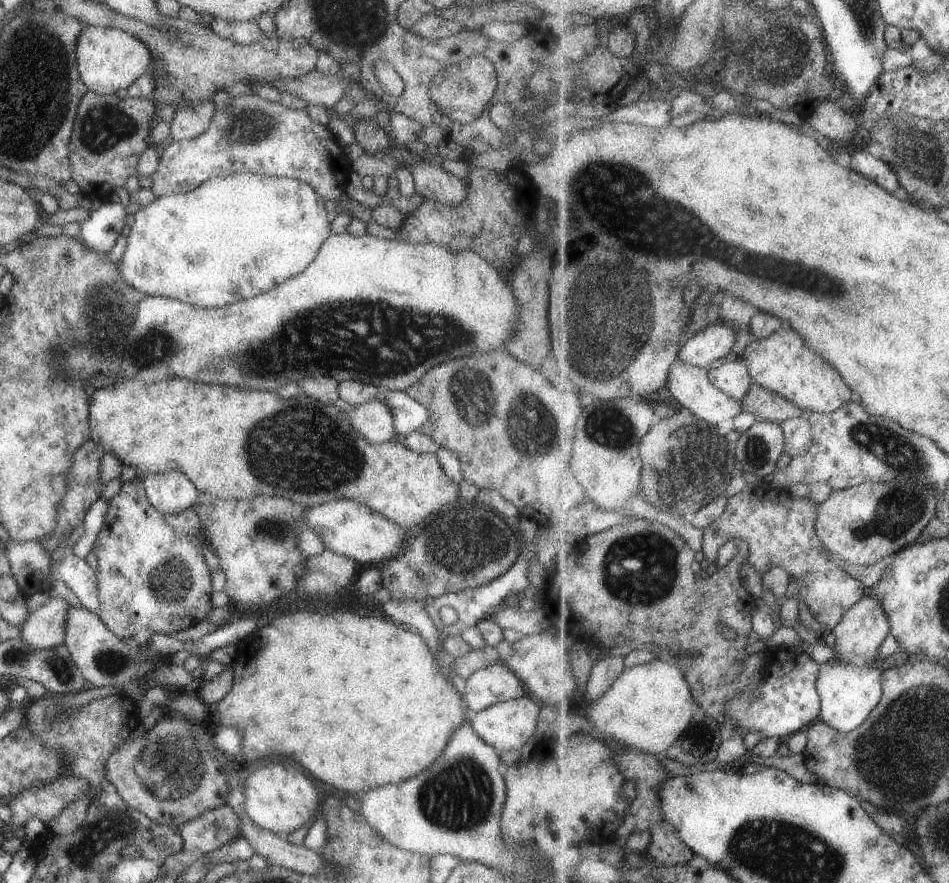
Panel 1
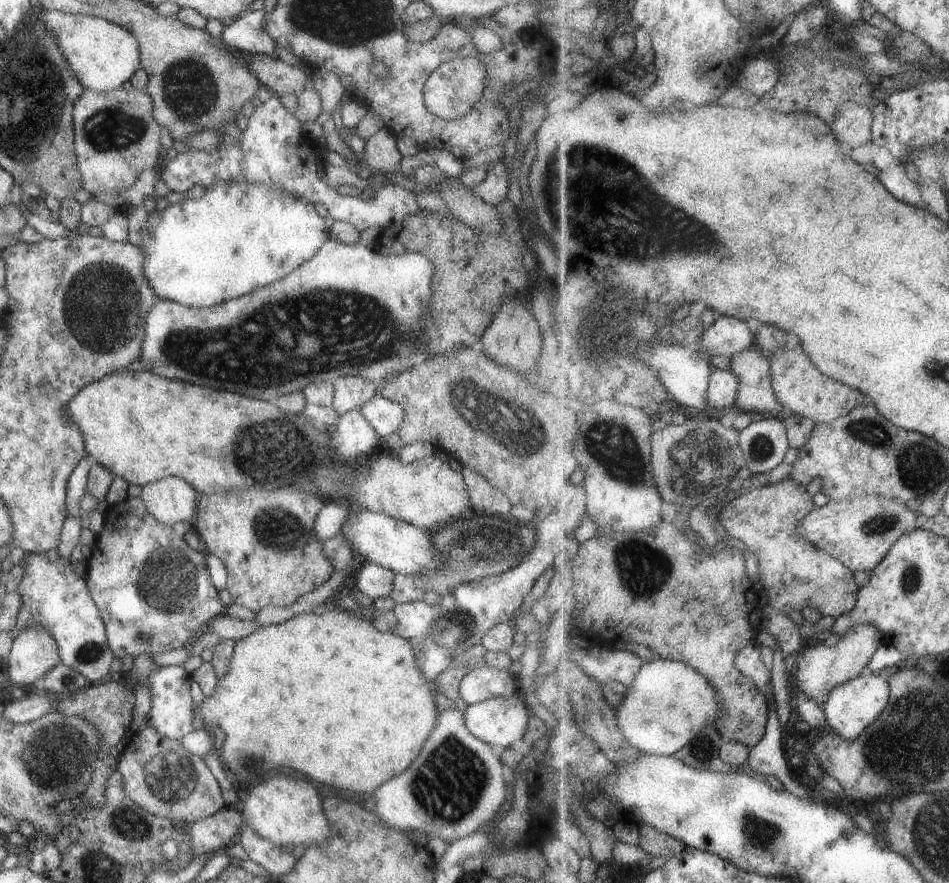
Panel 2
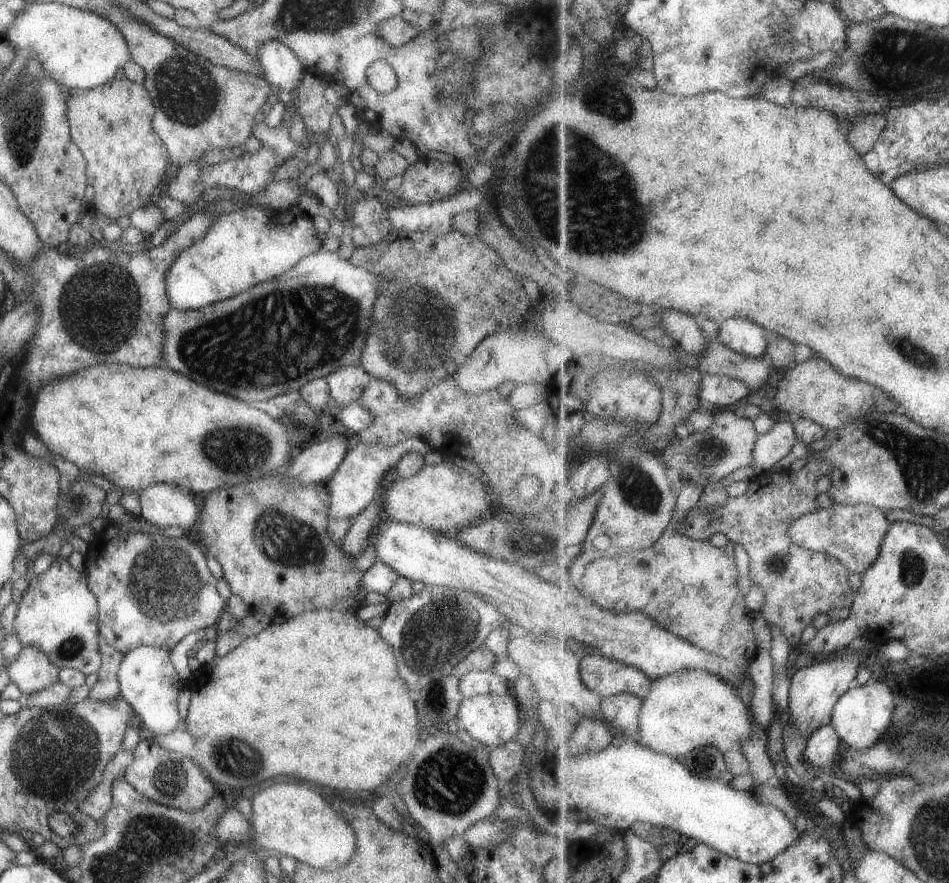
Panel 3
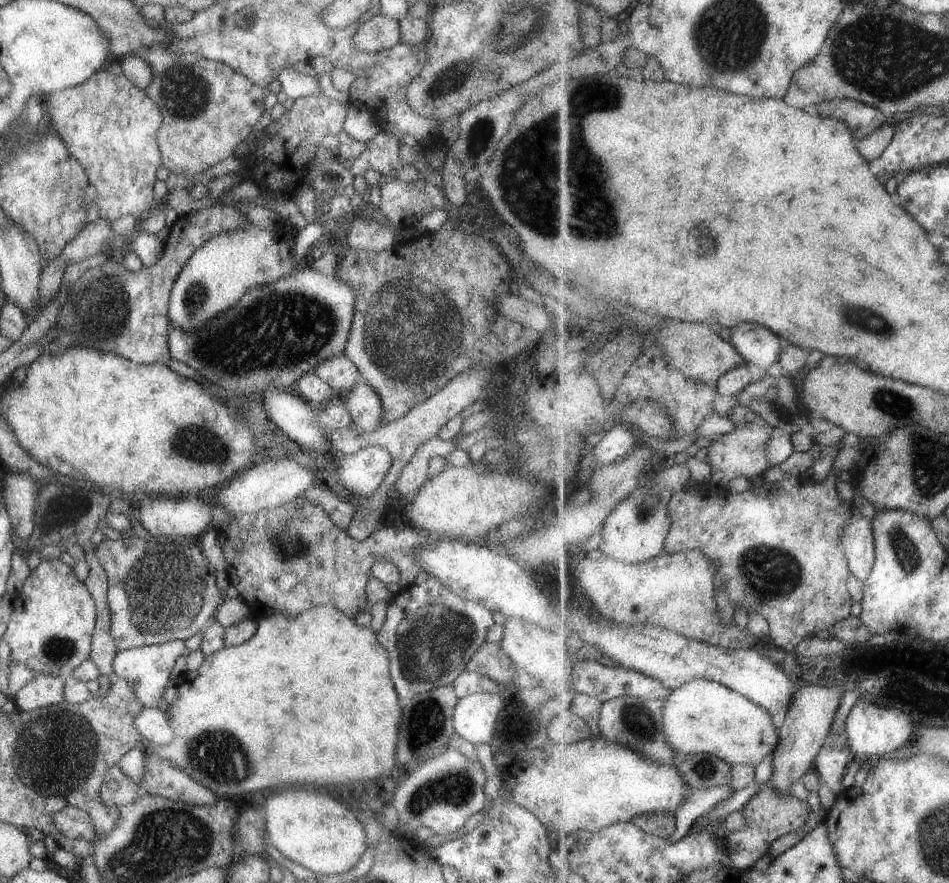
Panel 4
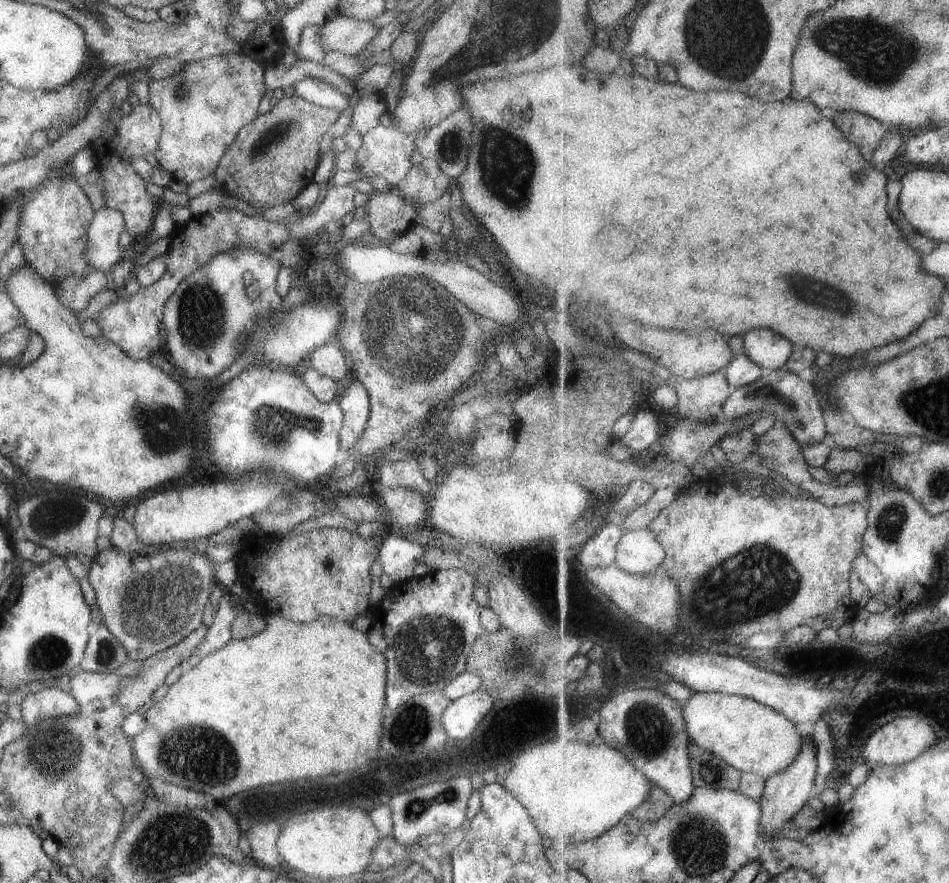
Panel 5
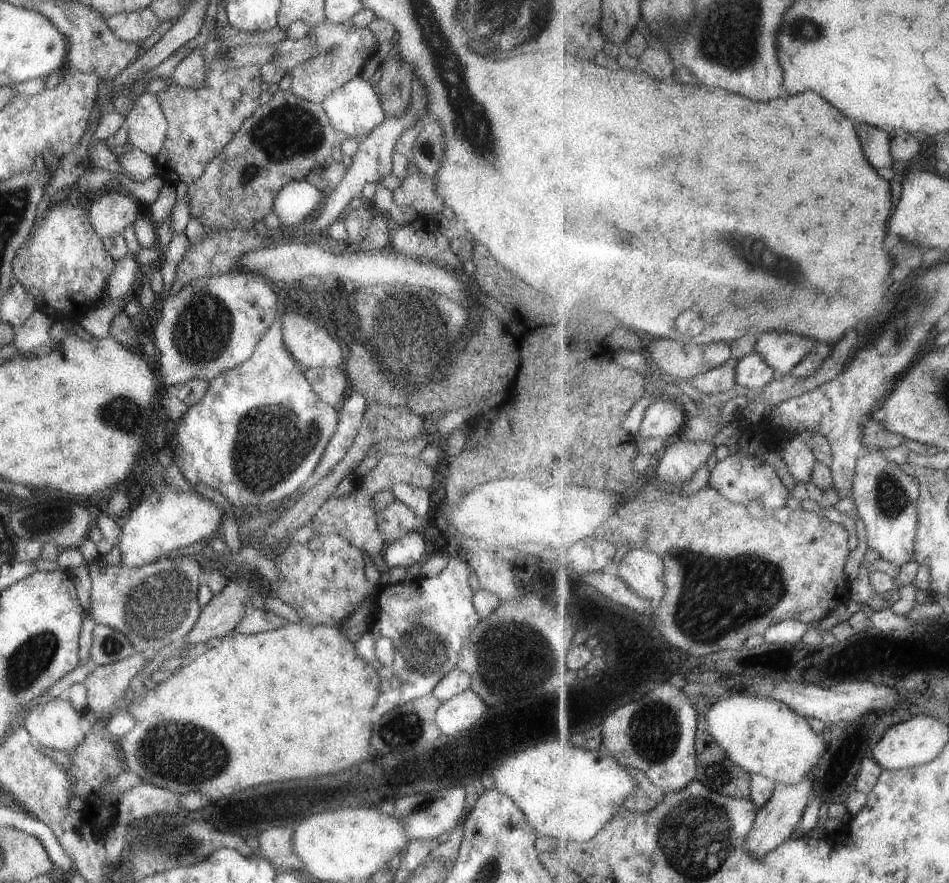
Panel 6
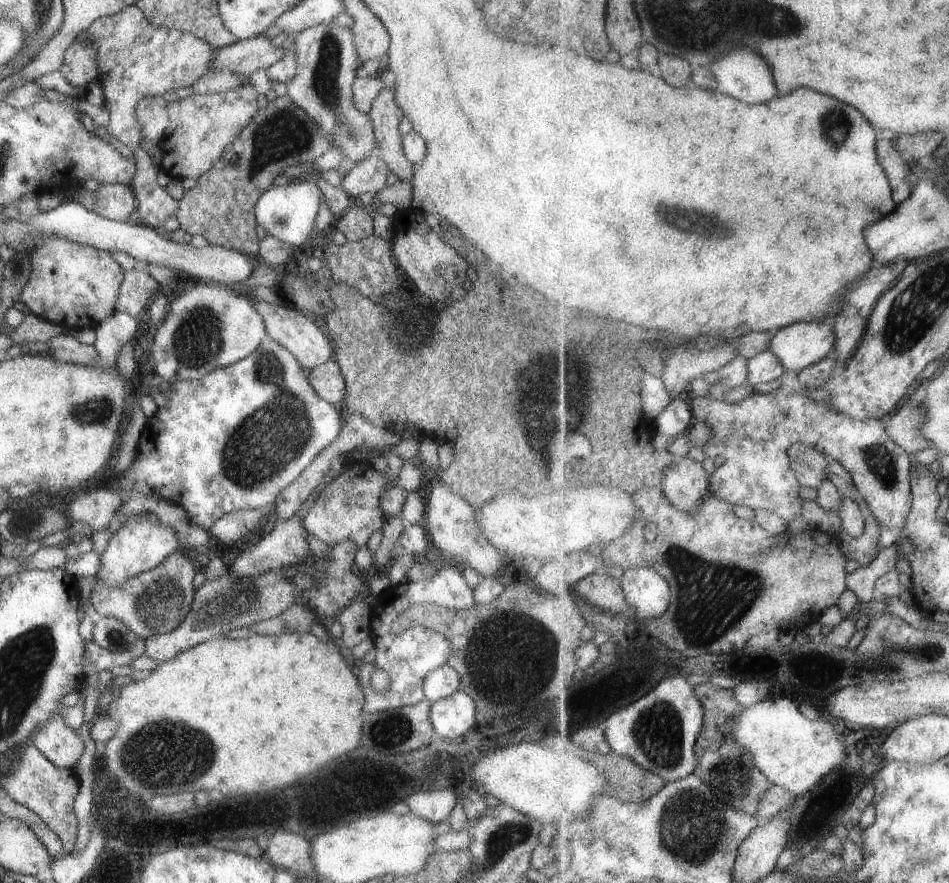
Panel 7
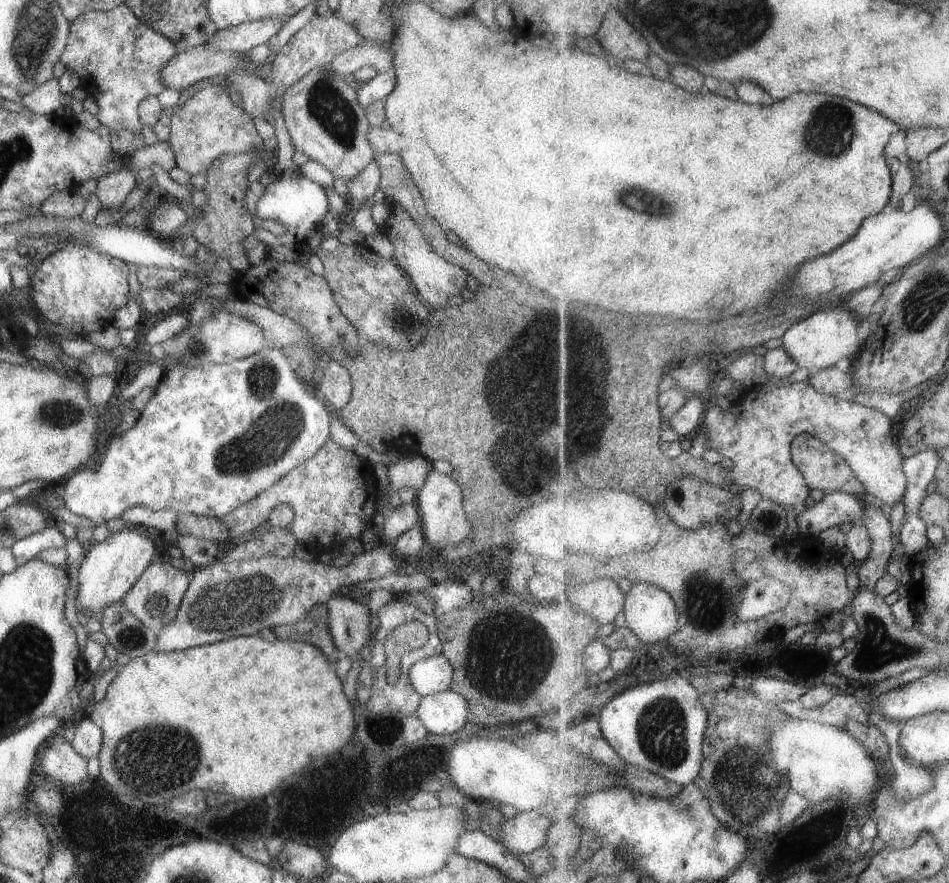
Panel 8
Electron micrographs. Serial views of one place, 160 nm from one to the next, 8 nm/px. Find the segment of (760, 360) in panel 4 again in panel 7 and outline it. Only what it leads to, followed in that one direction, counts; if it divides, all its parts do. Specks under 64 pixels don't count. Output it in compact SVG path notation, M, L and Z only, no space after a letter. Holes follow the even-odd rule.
M827 320L798 322L774 332L769 349L786 370L800 372L836 350L834 326Z

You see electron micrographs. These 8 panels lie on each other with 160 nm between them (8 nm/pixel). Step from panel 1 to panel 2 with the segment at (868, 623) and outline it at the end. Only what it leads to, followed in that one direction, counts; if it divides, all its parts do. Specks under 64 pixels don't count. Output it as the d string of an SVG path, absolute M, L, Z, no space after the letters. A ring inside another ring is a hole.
M861 624L861 626L849 628L845 632L845 636L841 636L835 646L828 647L819 642L807 649L800 662L795 665L792 671L793 676L803 692L807 692L811 698L819 700L824 706L835 686L841 686L847 680L858 678L862 673L866 672L866 666L873 658L873 654L885 644L885 641L886 635L883 630L879 630L873 624Z

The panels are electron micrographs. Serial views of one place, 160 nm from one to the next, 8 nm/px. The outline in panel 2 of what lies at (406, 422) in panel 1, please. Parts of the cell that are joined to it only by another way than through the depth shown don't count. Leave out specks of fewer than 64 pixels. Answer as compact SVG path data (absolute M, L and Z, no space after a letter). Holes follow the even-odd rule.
M374 395L358 410L365 420L371 422L371 426L377 430L380 438L397 432L399 424L403 422L403 406L380 395Z

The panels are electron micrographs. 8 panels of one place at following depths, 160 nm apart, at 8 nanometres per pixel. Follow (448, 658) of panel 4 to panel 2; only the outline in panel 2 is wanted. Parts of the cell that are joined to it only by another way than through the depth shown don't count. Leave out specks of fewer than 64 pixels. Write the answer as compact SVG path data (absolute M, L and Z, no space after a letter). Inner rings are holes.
M575 482L571 484L569 490L569 497L566 501L558 504L552 510L546 511L546 515L543 519L538 520L533 525L533 546L529 548L529 552L517 562L517 566L505 570L502 574L492 575L489 577L481 578L479 581L465 583L459 585L454 591L443 595L439 598L439 602L435 602L435 606L427 605L427 602L423 601L408 601L402 604L395 604L393 607L393 616L397 620L395 628L393 628L392 634L397 634L401 638L405 638L409 642L409 646L413 648L415 652L415 659L418 662L419 672L425 676L427 683L432 682L443 670L447 670L449 666L433 666L431 662L427 662L427 642L431 644L431 639L437 640L443 647L447 647L447 650L452 650L455 654L467 650L469 646L478 644L481 636L489 628L492 628L495 624L505 622L509 620L509 616L520 606L525 604L527 600L534 596L539 587L545 580L550 567L556 562L558 558L569 557L575 544L576 534L575 530L579 528L583 516L587 510L587 492L584 486L577 486Z

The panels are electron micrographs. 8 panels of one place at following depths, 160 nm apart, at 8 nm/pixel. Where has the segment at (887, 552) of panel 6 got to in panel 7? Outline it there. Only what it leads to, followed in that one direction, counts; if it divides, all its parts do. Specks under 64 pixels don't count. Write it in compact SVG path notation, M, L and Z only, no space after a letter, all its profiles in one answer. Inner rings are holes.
M801 384L798 388L780 386L770 393L752 392L738 403L727 403L707 397L691 396L694 420L701 422L710 431L704 450L707 456L723 456L725 462L710 474L710 490L720 499L727 500L736 507L748 506L755 511L767 509L793 522L803 514L803 499L799 496L802 484L794 471L788 450L790 446L803 443L812 446L838 460L852 475L859 492L866 498L875 518L884 529L904 530L912 506L914 494L911 487L912 460L904 448L898 446L888 433L887 420L881 418L856 419L834 409L831 401L817 401L809 396Z

